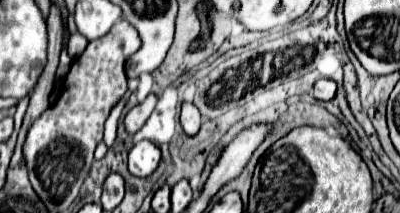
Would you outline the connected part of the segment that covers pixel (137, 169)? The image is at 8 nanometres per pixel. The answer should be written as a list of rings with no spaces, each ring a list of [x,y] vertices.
[[[139,141],[129,151],[129,171],[135,177],[149,177],[161,159],[161,149],[153,141]]]

